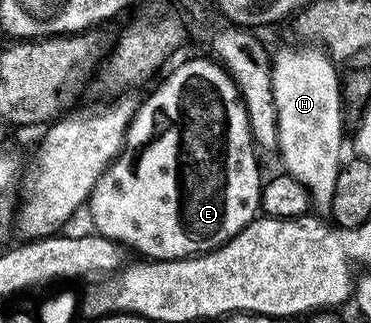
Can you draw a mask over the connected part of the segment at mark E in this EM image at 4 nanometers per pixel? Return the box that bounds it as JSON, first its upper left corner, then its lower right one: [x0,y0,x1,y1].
[88,56,264,260]

